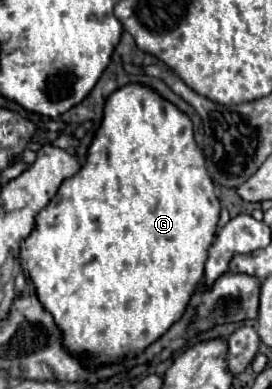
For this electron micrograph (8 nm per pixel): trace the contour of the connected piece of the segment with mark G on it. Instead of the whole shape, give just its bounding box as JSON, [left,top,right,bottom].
[19,85,219,369]

